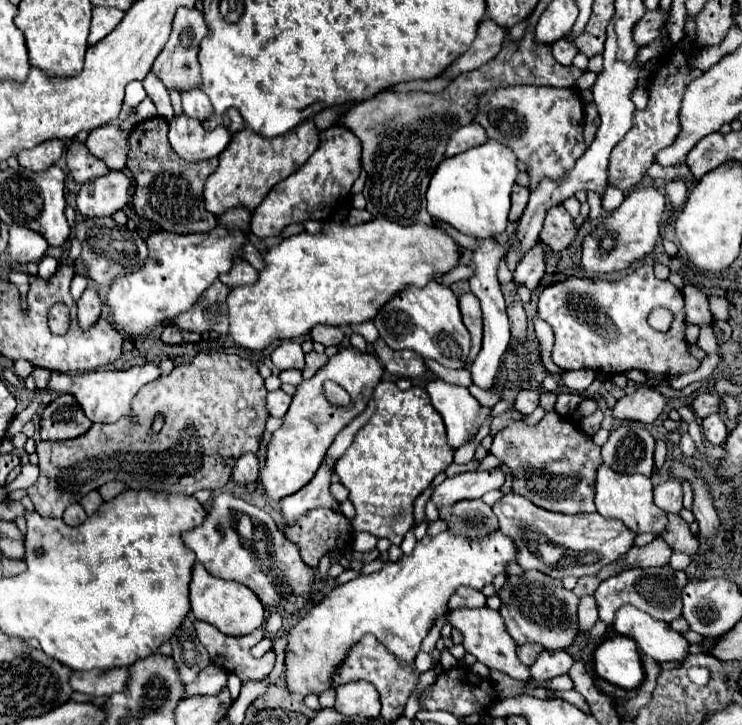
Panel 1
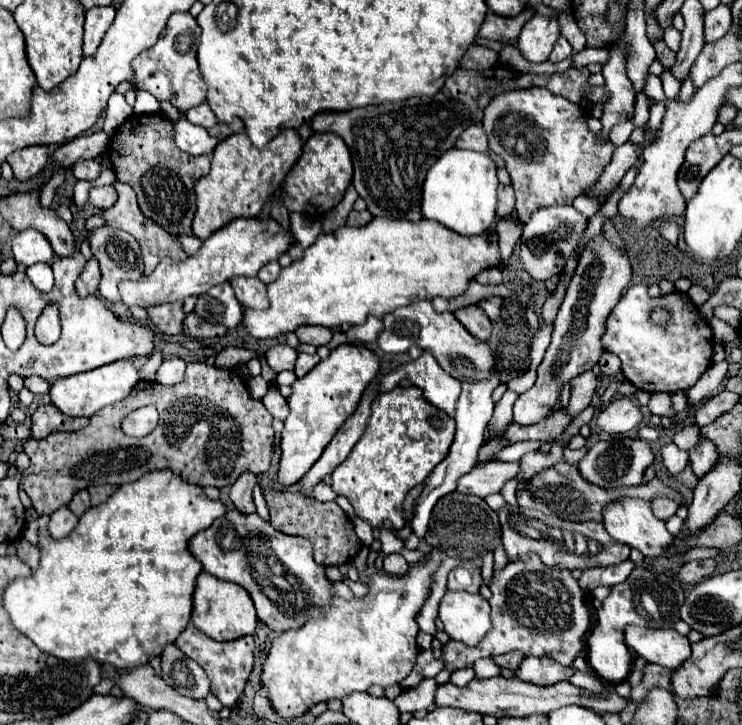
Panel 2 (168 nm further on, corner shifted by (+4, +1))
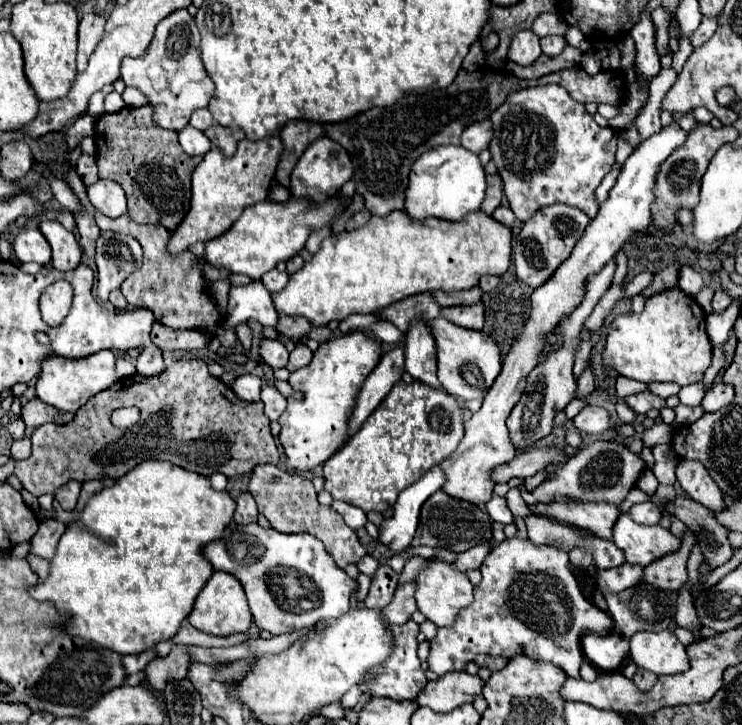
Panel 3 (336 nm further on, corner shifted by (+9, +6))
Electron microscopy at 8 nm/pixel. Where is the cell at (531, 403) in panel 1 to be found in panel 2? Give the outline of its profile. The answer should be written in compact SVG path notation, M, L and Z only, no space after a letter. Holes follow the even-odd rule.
M605 234L595 236L579 258L573 280L567 288L567 296L555 318L551 344L545 352L543 362L537 368L537 382L533 384L531 390L519 394L515 400L513 420L517 424L527 426L543 420L547 412L557 404L561 384L591 370L599 362L603 354L603 346L599 342L603 334L603 322L607 320L607 314L613 310L615 302L619 302L629 282L631 282L629 250L619 248Z

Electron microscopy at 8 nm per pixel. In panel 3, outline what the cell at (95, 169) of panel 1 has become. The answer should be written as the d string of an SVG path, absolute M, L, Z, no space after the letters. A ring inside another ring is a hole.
M80 155L78 161L76 161L76 169L78 169L78 175L82 177L82 181L86 185L92 185L98 181L98 167L96 167L96 157L90 157L90 155Z

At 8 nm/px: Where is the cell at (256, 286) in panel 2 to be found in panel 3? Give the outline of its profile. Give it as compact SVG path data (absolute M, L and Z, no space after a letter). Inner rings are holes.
M252 281L250 285L244 287L232 287L230 291L226 323L230 327L236 327L250 319L270 327L274 327L278 321L278 313L274 309L272 297L260 281Z

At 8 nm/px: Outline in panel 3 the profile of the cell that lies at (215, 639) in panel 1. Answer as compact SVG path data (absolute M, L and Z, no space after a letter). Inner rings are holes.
M174 645L164 659L154 659L146 665L144 677L154 691L164 691L170 681L182 681L186 677L190 657L186 645Z

